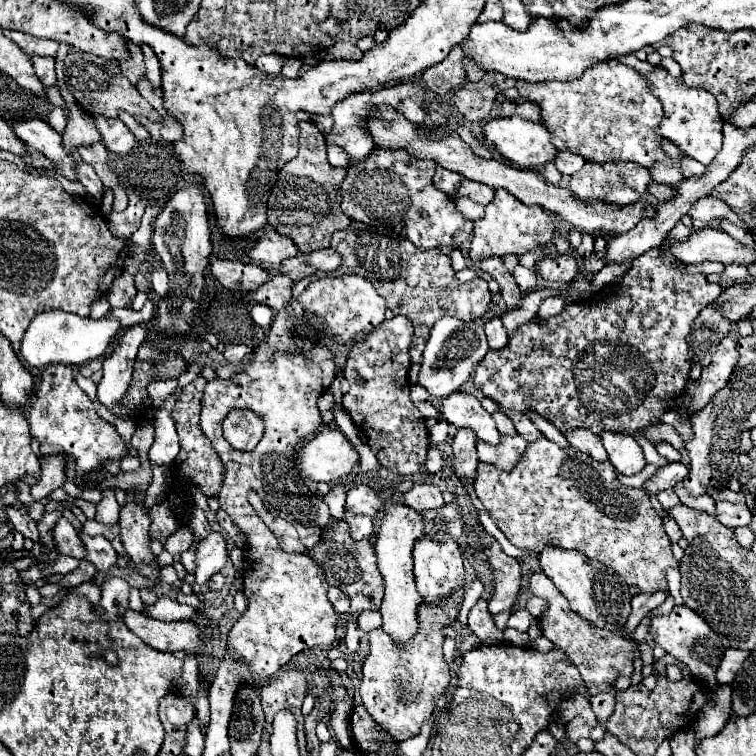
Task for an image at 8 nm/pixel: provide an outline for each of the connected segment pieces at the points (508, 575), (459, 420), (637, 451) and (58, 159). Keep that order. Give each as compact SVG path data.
M480 531L480 543L486 551L490 569L494 571L494 597L490 599L490 615L498 615L512 607L516 601L516 593L520 587L520 563L514 557L508 557L498 541L490 537L486 531Z
M454 391L440 399L442 419L454 423L456 427L474 429L480 441L496 445L500 441L500 433L494 425L492 415L480 405L480 401L466 391Z
M600 433L602 445L608 451L608 459L622 475L634 475L644 469L646 459L642 447L632 435L626 433Z
M18 119L12 123L14 133L30 147L38 149L40 153L44 153L48 159L52 159L56 163L56 169L68 177L70 181L76 179L74 173L74 161L72 157L64 151L62 147L62 137L60 133L56 133L54 129L50 129L46 125L46 121L42 119Z

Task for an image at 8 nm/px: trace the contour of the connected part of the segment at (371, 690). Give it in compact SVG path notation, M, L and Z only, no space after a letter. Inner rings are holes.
M440 597L434 603L422 601L418 605L418 631L406 645L400 645L392 639L382 627L368 633L370 653L364 661L364 677L360 685L360 699L362 705L368 709L372 719L386 729L396 741L404 741L414 737L422 723L430 717L438 697L450 685L450 669L442 659L442 643L444 643L444 629L456 623L458 605L452 597ZM400 689L412 689L418 693L418 701L404 703L400 701Z

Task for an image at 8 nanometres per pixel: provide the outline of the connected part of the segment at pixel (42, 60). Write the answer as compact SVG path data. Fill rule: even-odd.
M34 55L34 69L44 87L50 87L56 83L56 73L54 73L54 59L52 57L38 57Z

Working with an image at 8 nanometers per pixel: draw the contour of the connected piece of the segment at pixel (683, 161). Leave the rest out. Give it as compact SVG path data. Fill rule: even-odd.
M686 155L678 159L678 167L682 169L682 175L684 175L684 179L688 179L688 177L694 177L694 175L702 175L702 173L706 171L706 167L704 167L700 161L694 161L694 159L686 157Z

